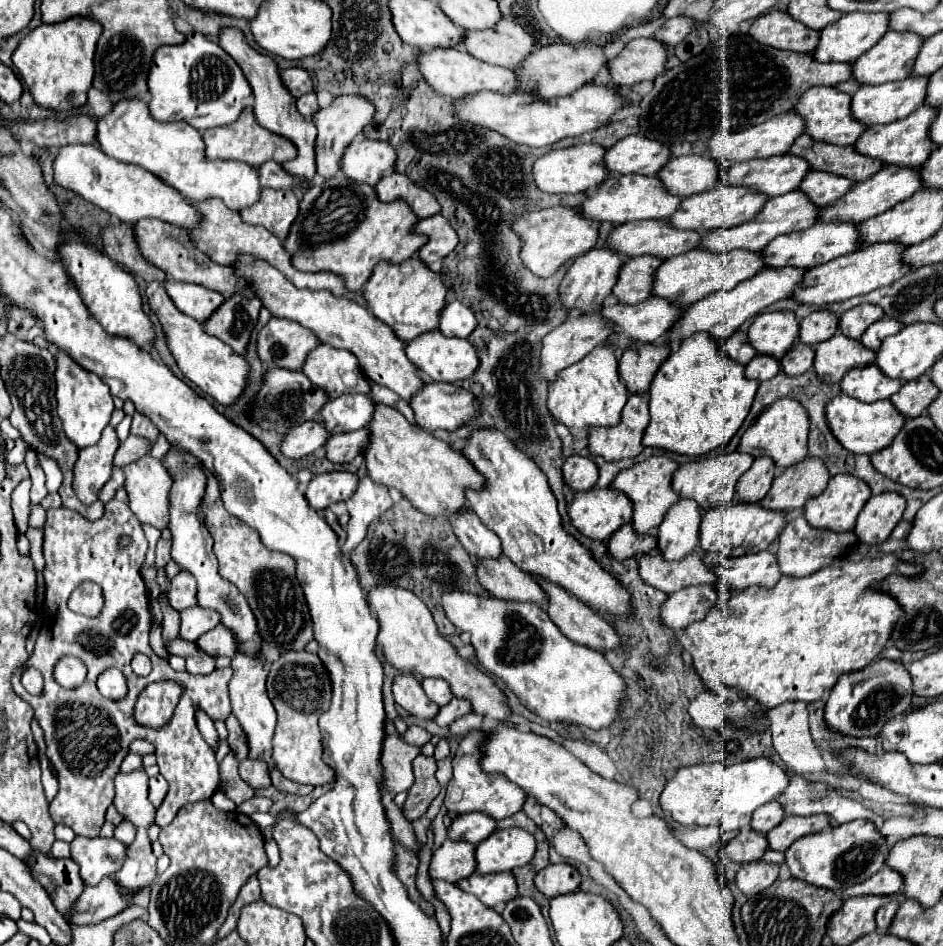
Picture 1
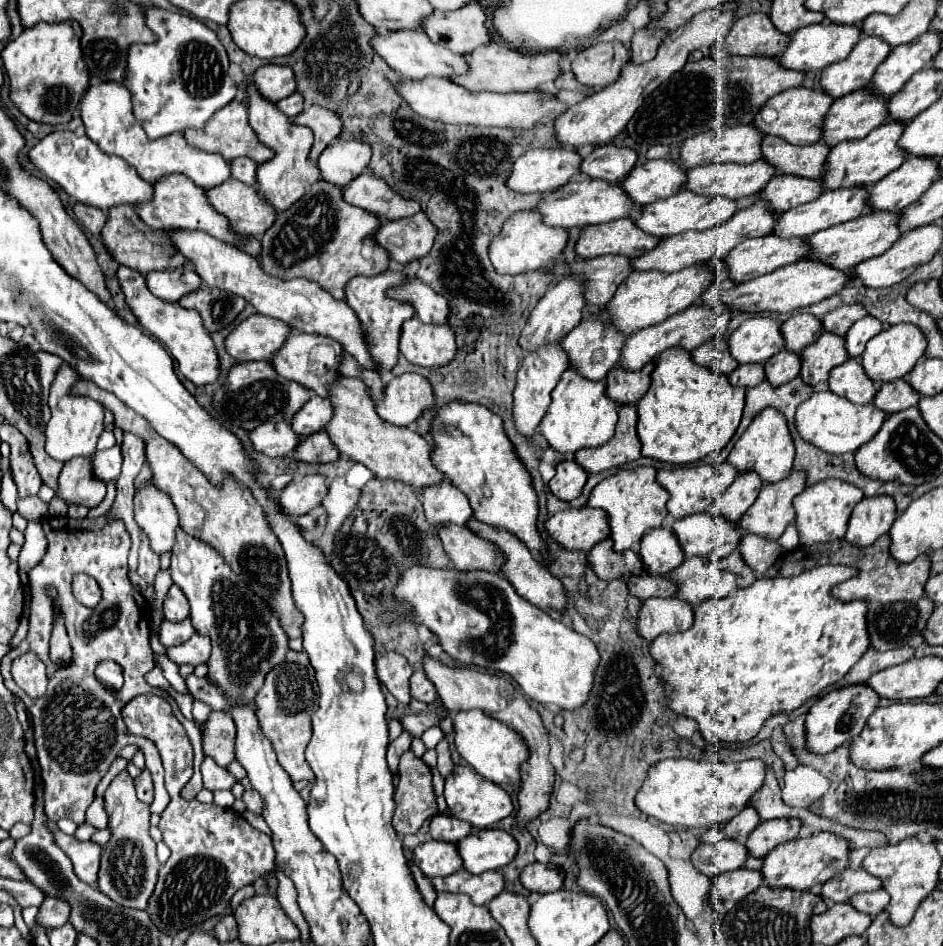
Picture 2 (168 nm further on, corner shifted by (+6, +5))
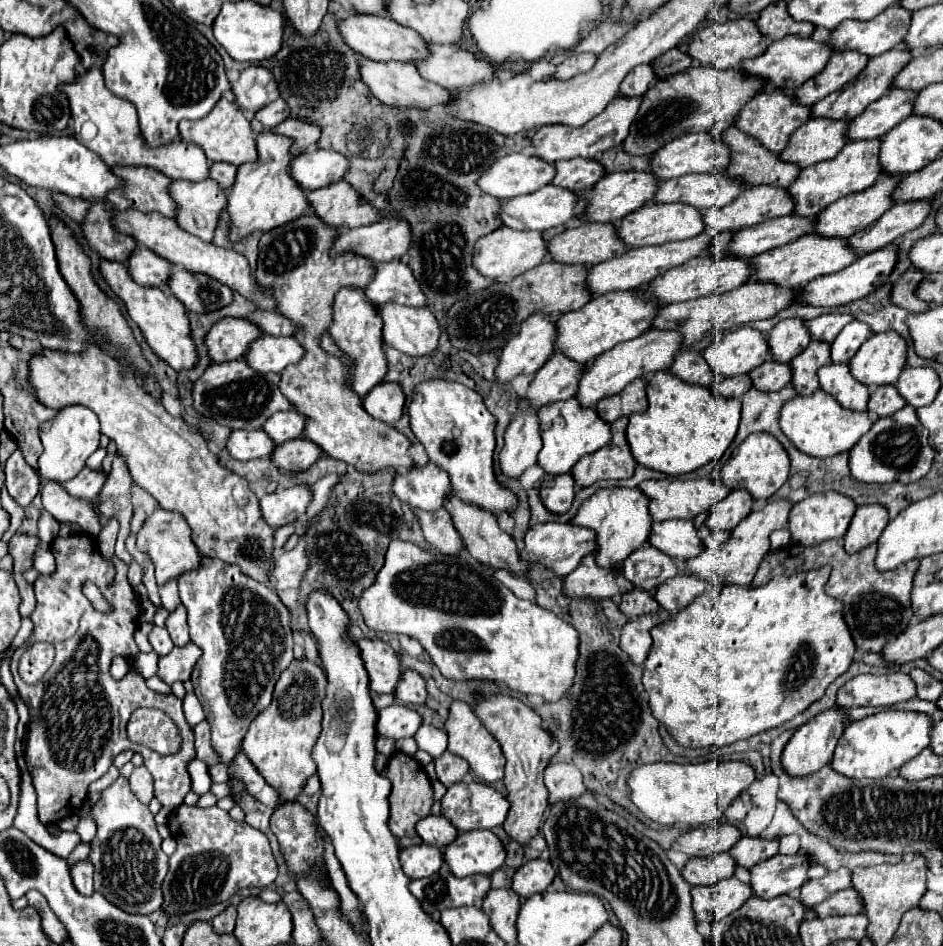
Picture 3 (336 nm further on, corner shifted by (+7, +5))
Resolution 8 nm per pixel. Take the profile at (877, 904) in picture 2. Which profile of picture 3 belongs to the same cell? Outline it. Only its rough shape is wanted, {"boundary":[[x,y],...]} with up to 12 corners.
{"boundary":[[854,889],[830,895],[814,907],[818,917],[862,913]]}

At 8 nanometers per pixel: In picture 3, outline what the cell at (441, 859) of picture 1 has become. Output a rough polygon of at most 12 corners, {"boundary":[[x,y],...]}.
{"boundary":[[426,843],[400,851],[410,879],[438,873],[442,851]]}

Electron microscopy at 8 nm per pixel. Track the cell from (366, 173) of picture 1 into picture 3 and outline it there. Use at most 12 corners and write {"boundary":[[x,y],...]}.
{"boundary":[[310,149],[290,163],[304,191],[340,181],[348,161],[336,151]]}

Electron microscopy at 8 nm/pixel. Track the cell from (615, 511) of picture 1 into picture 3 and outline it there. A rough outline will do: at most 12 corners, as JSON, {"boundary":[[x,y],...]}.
{"boundary":[[570,523],[528,529],[522,555],[566,577],[596,549]]}

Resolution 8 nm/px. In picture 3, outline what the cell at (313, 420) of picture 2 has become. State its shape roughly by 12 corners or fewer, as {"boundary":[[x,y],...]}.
{"boundary":[[278,411],[262,429],[276,445],[300,437],[306,419]]}

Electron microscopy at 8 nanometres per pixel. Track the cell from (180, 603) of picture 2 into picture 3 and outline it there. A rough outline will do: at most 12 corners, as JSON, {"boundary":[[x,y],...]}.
{"boundary":[[182,605],[166,621],[176,647],[190,641],[186,609]]}

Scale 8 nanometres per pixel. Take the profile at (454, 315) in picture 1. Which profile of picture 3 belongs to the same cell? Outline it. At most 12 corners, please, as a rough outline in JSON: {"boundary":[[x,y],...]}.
{"boundary":[[402,261],[374,263],[366,297],[424,307],[426,297]]}

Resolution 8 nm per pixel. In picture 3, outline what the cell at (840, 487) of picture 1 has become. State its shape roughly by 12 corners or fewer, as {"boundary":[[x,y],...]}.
{"boundary":[[836,491],[790,509],[788,531],[804,547],[840,539],[856,503]]}

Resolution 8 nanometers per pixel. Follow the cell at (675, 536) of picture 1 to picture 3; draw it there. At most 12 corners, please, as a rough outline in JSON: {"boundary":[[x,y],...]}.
{"boundary":[[634,551],[620,573],[638,589],[654,591],[678,575],[662,551]]}

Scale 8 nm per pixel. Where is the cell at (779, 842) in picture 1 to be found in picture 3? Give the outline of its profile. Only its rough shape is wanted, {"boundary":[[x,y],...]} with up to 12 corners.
{"boundary":[[744,837],[730,849],[746,869],[778,853],[778,839]]}

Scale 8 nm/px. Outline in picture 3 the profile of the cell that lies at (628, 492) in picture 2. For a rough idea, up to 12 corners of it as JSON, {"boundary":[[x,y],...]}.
{"boundary":[[600,489],[576,527],[596,533],[596,563],[618,569],[644,547],[650,499],[634,489]]}

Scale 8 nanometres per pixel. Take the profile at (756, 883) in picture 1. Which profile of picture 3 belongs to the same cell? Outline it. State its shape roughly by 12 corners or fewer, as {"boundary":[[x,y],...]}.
{"boundary":[[736,877],[692,887],[698,923],[714,923],[738,911],[750,885]]}

